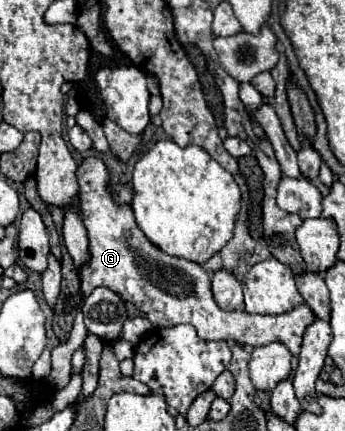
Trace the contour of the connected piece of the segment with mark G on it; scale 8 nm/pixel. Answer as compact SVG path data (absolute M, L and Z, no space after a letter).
M86 157L76 169L76 179L80 187L76 209L88 231L90 249L90 259L80 269L84 295L90 295L96 287L104 285L116 291L124 301L130 301L140 307L154 327L190 323L196 327L198 337L204 341L224 339L250 347L262 347L272 341L278 341L286 345L294 357L298 357L302 335L306 327L316 319L308 305L298 305L296 309L282 315L222 311L212 297L210 277L202 269L202 265L190 259L166 255L140 231L134 221L132 207L126 203L116 203L114 195L110 195L110 171L100 157Z

